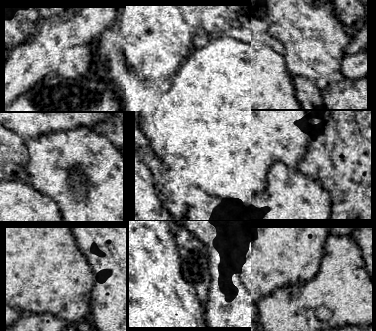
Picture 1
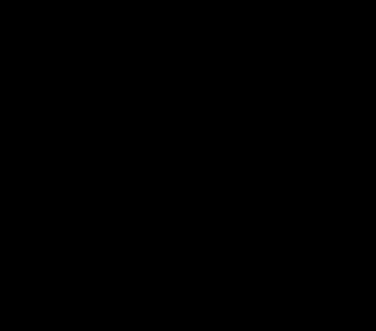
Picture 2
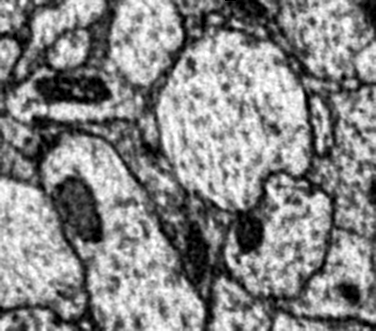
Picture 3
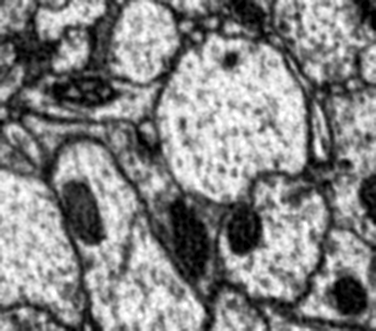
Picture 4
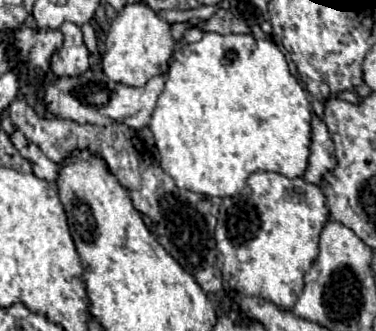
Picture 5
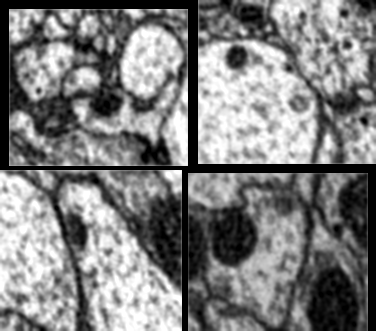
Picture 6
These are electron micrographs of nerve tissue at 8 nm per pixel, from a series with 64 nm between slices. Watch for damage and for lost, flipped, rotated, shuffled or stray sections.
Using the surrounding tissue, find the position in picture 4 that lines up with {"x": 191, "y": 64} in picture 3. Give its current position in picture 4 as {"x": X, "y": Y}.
{"x": 193, "y": 67}

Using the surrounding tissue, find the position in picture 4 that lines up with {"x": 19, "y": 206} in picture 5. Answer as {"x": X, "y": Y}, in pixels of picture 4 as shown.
{"x": 18, "y": 206}

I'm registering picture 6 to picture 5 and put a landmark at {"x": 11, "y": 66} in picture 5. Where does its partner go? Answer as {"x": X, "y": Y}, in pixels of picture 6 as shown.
{"x": 20, "y": 82}

